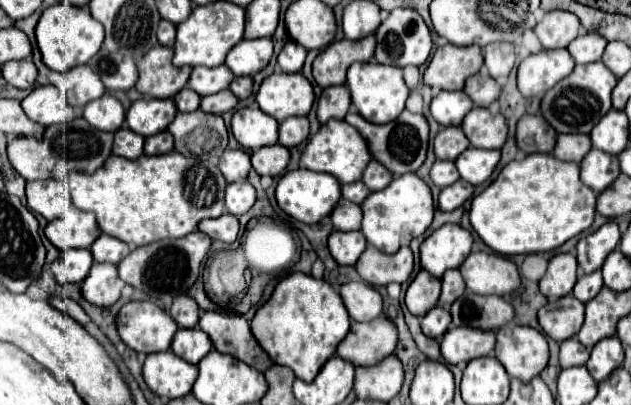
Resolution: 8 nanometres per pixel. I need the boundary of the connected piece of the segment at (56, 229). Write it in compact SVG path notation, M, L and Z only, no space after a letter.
M70 209L64 217L50 221L44 229L44 235L58 249L88 249L100 235L100 227L96 223L94 213L86 213L80 209Z

